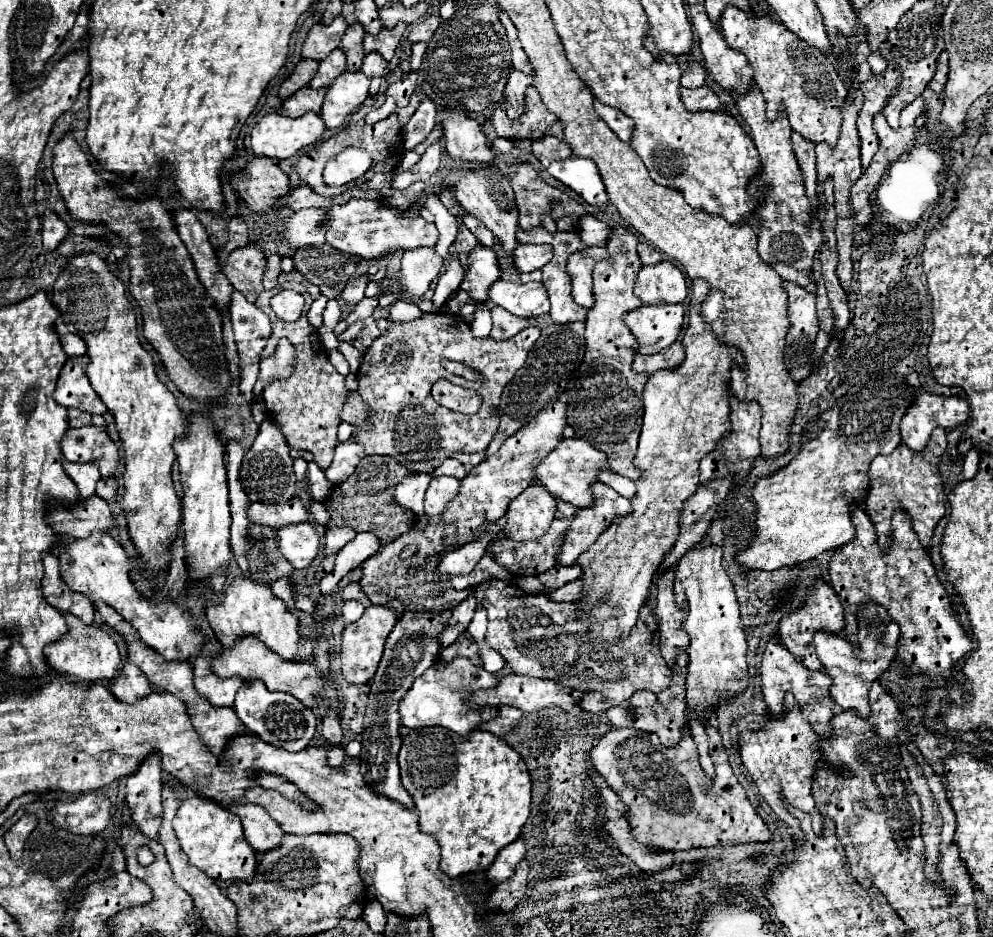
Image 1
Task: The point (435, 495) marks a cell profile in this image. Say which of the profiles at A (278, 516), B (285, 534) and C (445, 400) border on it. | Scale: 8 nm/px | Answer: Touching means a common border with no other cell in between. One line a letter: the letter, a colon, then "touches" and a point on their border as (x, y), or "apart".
A: apart
B: apart
C: apart

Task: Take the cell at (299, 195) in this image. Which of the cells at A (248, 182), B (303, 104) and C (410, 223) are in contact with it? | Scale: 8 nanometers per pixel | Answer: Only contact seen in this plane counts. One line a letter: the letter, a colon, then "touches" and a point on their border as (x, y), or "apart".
A: touches (284, 196)
B: apart
C: touches (338, 204)

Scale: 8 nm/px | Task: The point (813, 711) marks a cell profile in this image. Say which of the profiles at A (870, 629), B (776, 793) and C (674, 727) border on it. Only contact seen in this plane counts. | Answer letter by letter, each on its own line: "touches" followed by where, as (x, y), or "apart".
A: touches (831, 682)
B: touches (798, 709)
C: apart

